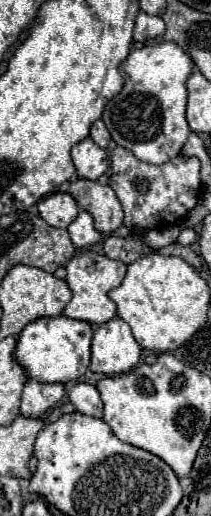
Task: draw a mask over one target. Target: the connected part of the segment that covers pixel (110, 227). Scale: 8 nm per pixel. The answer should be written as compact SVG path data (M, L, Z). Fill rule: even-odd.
M79 178L69 186L69 194L77 198L77 204L83 210L93 214L97 230L105 236L113 234L123 224L123 208L111 186Z

